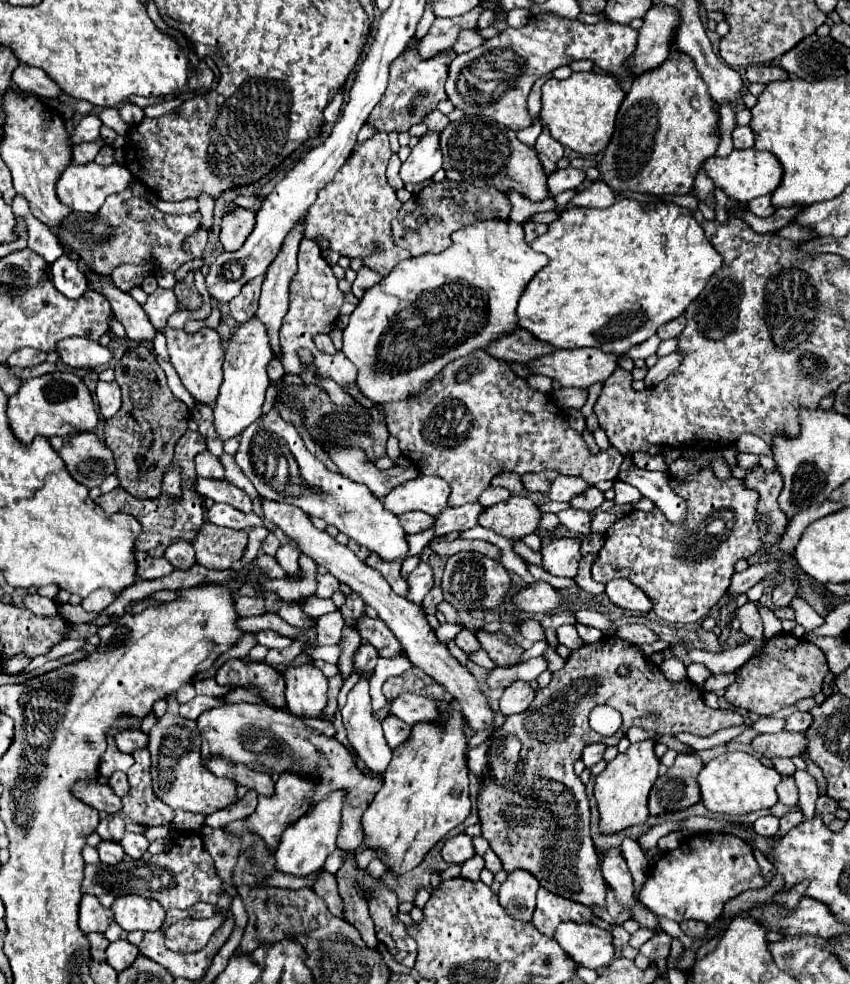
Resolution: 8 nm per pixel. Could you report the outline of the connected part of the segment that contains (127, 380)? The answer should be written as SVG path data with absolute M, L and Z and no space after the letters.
M140 345L136 349L130 349L124 353L124 357L120 357L114 365L116 371L116 383L122 389L122 407L120 411L106 421L104 425L104 443L106 447L114 453L114 461L116 461L116 477L120 481L120 487L124 491L128 491L132 497L138 499L156 499L160 495L160 487L162 487L162 475L166 471L166 467L172 463L174 457L174 445L176 441L182 437L182 433L188 429L188 421L190 421L190 411L186 409L186 405L176 399L172 395L172 391L166 385L166 375L162 371L162 367L156 361L156 353L154 349Z

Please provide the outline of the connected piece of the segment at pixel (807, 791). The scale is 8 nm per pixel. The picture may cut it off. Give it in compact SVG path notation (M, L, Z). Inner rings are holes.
M797 770L793 775L798 789L800 789L800 801L798 805L802 807L802 821L808 821L814 817L816 811L816 797L818 797L818 785L816 780L805 770Z

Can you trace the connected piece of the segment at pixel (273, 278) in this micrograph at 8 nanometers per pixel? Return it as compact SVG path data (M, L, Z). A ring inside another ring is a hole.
M304 217L292 233L288 233L288 239L284 239L284 245L280 253L276 255L276 261L268 267L266 279L262 283L262 295L260 295L260 307L254 315L260 323L266 325L270 345L276 357L280 357L280 343L278 343L278 329L282 325L282 317L288 311L288 285L292 277L296 275L296 255L298 245L304 239Z

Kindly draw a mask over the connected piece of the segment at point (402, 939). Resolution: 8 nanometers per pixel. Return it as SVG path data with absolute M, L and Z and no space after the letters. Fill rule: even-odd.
M364 871L360 875L360 881L374 889L374 897L368 901L368 905L376 925L378 941L386 945L386 949L398 963L412 967L416 961L416 941L406 933L406 925L400 919L396 919L398 915L396 893L386 889L380 881L372 879Z

